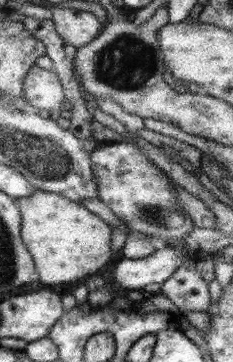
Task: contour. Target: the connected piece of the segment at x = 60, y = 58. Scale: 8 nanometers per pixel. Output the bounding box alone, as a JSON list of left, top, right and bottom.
[21,16,85,104]

